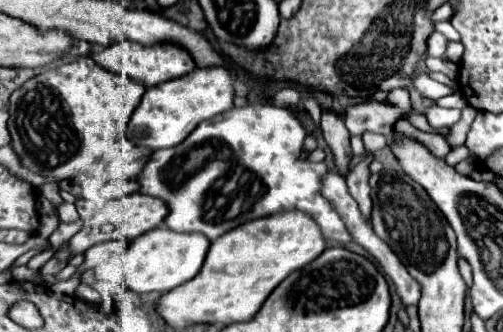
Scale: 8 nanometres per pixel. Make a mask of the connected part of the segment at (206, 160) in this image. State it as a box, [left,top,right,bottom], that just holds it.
[135,104,353,246]

